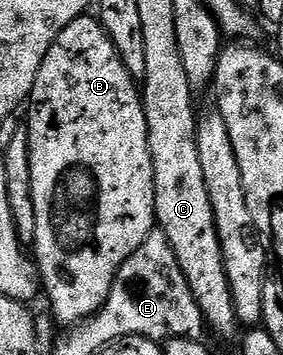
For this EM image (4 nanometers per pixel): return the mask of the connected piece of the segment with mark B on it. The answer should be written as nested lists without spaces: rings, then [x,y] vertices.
[[[84,16],[73,20],[61,36],[49,48],[49,56],[45,56],[45,64],[41,64],[41,72],[37,72],[37,80],[33,84],[30,99],[31,111],[27,114],[25,128],[29,132],[29,152],[31,153],[31,171],[33,172],[33,208],[37,208],[37,232],[33,243],[33,258],[39,267],[39,276],[45,298],[51,301],[51,310],[66,324],[78,324],[98,313],[105,304],[111,289],[115,284],[115,277],[120,268],[145,244],[145,240],[156,229],[155,221],[155,193],[153,192],[153,160],[149,150],[149,132],[147,131],[147,117],[143,107],[143,96],[136,79],[131,77],[127,66],[121,60],[113,40],[99,23],[98,17]]]

